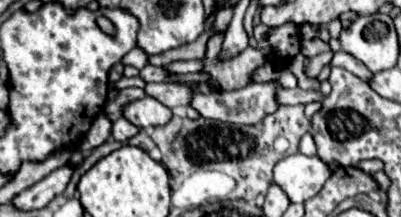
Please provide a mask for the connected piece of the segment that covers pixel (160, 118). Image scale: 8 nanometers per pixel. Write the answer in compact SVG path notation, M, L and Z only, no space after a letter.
M144 97L144 99L130 101L122 109L122 115L124 115L124 119L128 119L138 129L140 127L166 125L172 119L172 111L168 107L164 107L160 101L152 99L152 97Z

